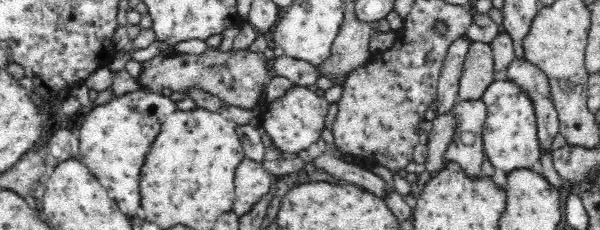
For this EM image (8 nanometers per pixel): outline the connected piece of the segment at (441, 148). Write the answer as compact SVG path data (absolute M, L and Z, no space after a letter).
M451 111L449 113L436 113L431 121L431 131L428 133L428 162L425 169L431 174L435 169L439 170L443 167L442 161L447 145L453 141L453 135L457 127L455 116Z

